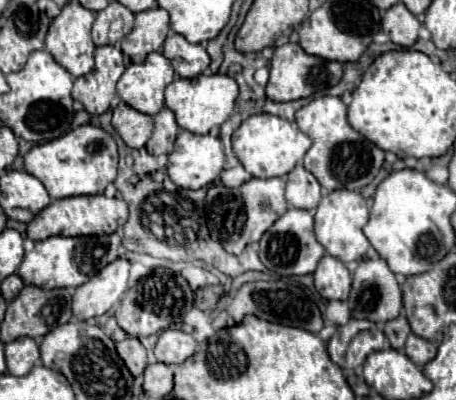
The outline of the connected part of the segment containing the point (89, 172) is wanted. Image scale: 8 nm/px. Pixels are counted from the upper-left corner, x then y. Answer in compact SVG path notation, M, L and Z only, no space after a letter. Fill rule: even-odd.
M85 124L61 138L31 148L25 154L25 170L43 182L53 200L103 194L105 186L117 176L117 144L103 128Z

